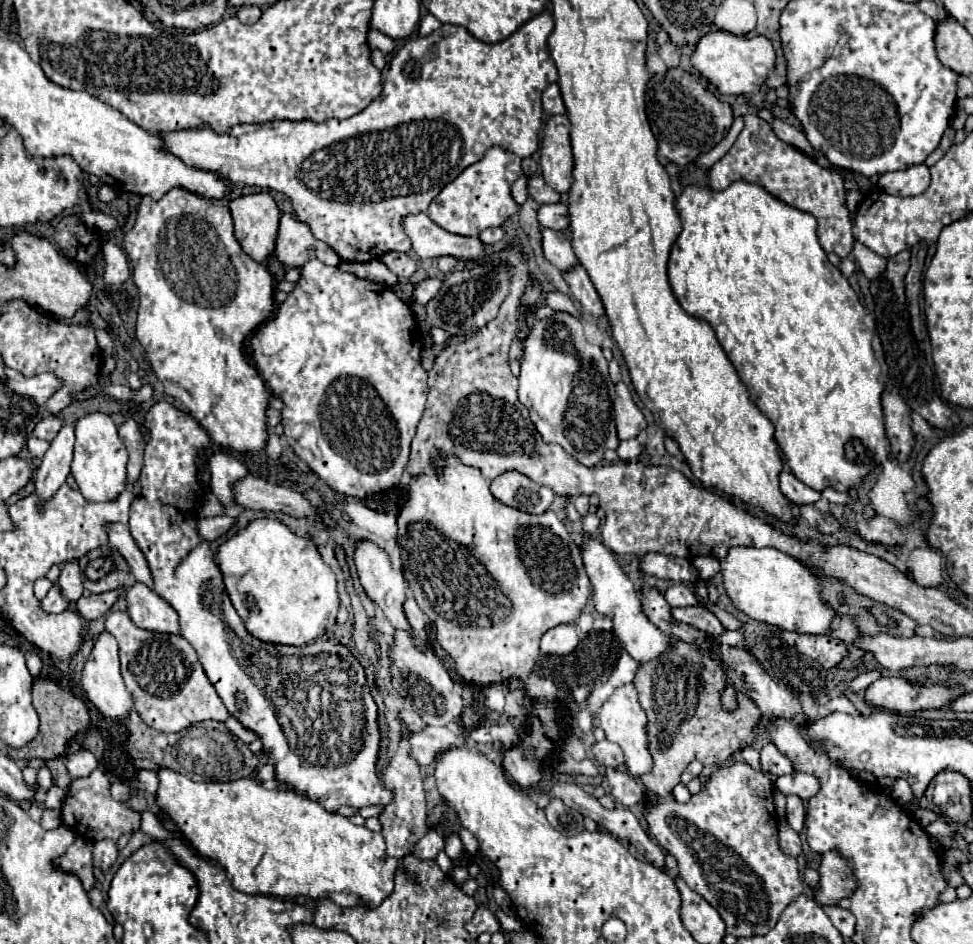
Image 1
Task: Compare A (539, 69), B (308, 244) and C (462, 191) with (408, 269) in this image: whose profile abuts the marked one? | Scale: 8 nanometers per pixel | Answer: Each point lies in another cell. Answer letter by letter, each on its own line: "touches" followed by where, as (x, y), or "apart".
A: touches (393, 251)
B: apart
C: apart

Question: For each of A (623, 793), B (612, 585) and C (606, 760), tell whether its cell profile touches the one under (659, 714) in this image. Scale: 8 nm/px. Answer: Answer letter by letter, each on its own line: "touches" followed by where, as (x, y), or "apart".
A: touches (642, 788)
B: touches (660, 655)
C: apart

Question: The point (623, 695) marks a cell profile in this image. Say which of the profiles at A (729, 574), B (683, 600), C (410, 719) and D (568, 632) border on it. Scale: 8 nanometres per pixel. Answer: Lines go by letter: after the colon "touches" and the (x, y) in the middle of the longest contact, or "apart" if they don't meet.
A: apart
B: apart
C: apart
D: apart

